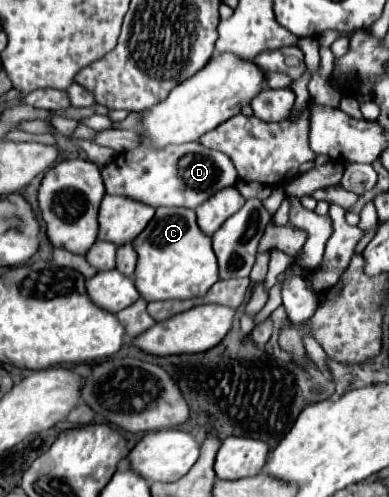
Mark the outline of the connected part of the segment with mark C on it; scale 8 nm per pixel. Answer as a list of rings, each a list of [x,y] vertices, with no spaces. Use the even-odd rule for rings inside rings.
[[[156,208],[154,218],[148,222],[142,234],[138,234],[132,246],[138,254],[136,286],[146,302],[202,296],[220,280],[212,238],[198,228],[194,210]]]

